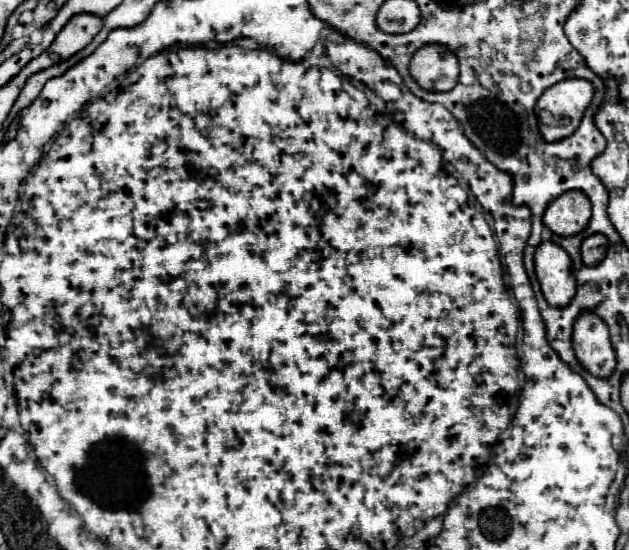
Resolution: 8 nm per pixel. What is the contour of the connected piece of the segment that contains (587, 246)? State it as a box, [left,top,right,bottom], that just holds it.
[582,234,608,266]

